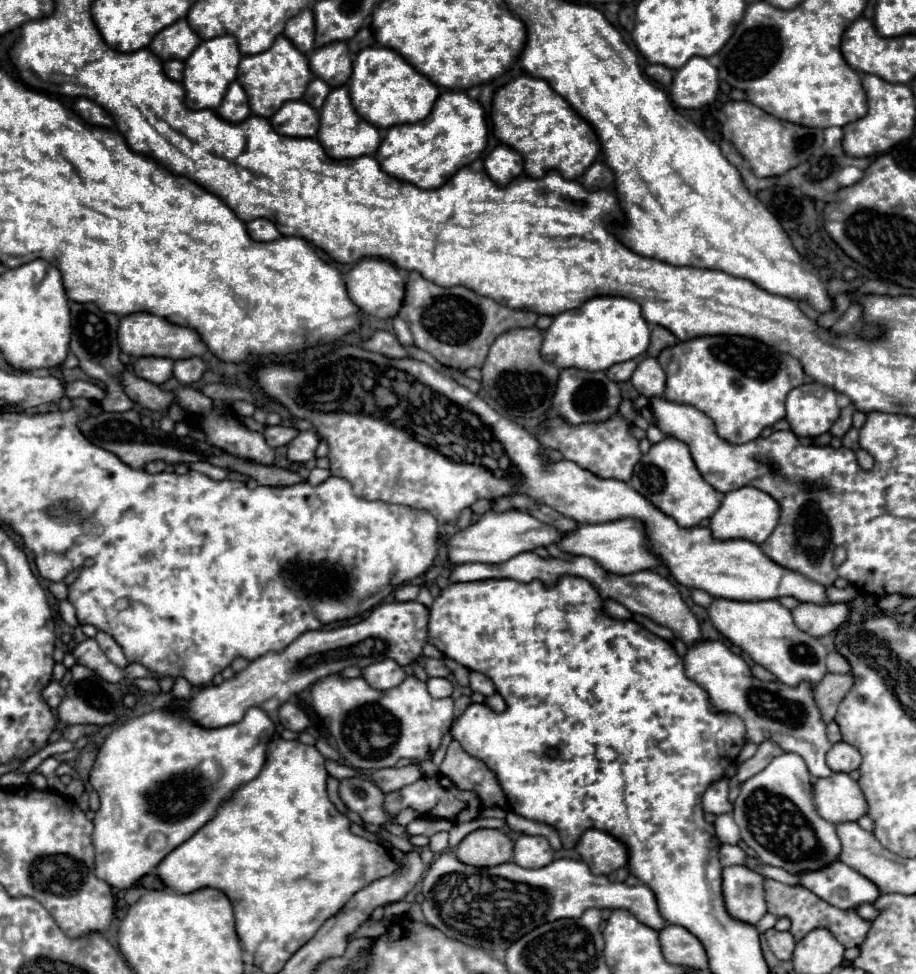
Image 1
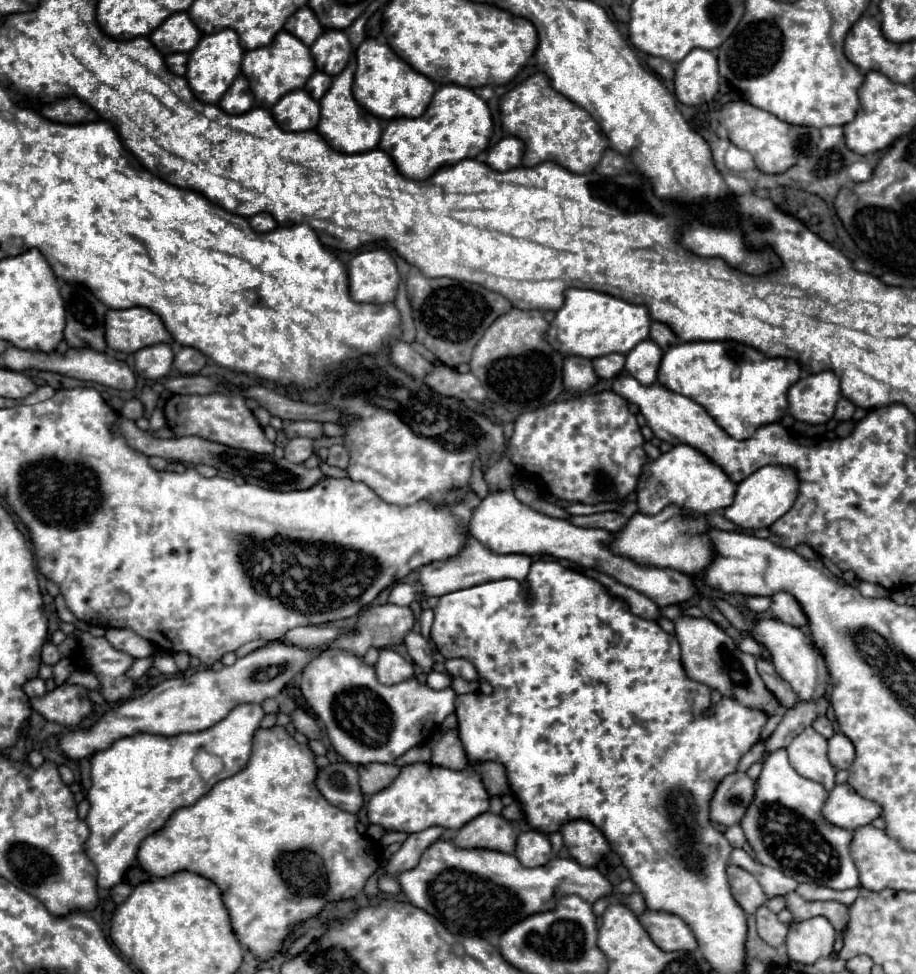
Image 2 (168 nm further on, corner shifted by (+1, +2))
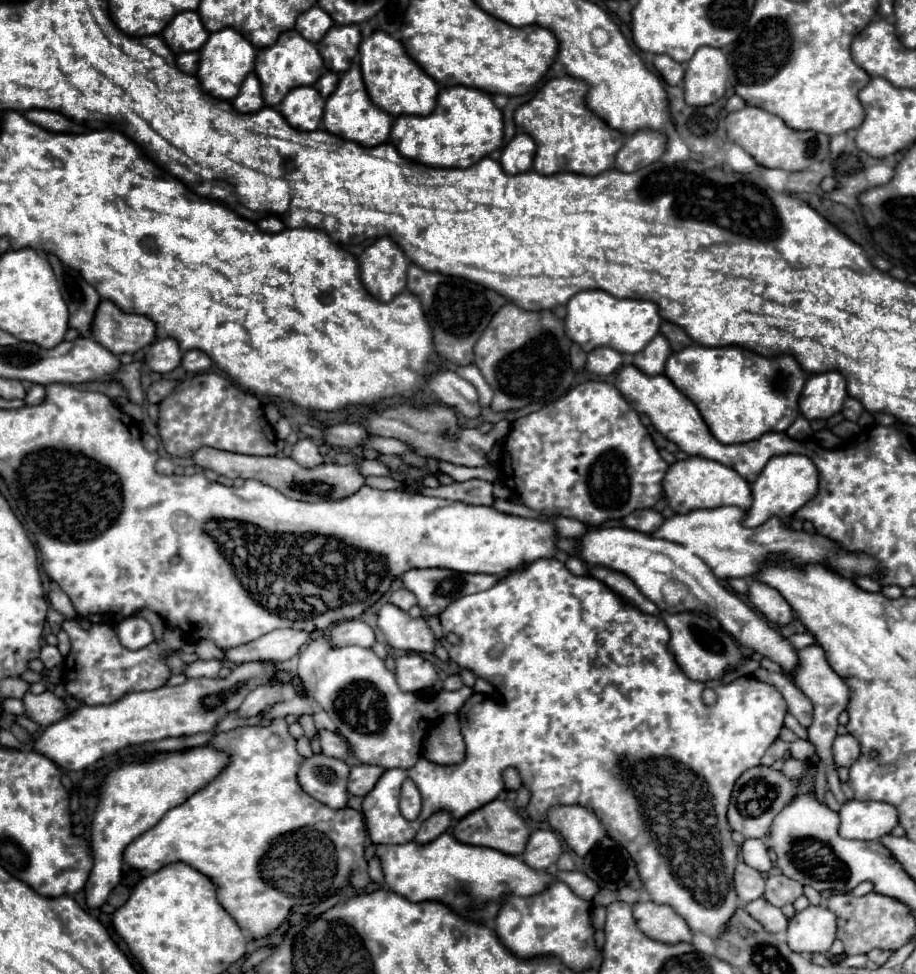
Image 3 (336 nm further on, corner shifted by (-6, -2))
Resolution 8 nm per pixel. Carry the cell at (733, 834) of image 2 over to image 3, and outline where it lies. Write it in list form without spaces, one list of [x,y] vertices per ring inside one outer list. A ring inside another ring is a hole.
[[[747,838],[743,842],[743,846],[741,846],[741,854],[743,854],[745,864],[751,866],[751,868],[755,868],[755,870],[759,870],[759,872],[769,872],[769,868],[773,866],[763,840]]]

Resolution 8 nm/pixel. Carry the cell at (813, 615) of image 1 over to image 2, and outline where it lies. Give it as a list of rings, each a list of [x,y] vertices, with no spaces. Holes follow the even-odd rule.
[[[778,592],[770,596],[772,604],[770,604],[770,614],[774,618],[778,618],[780,622],[786,622],[790,626],[806,626],[808,620],[800,608],[800,604],[794,600],[792,594],[788,592]]]

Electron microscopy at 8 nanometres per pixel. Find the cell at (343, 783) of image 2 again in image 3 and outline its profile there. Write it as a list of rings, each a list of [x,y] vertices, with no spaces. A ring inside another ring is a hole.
[[[315,754],[303,762],[297,778],[303,790],[319,802],[329,808],[345,808],[349,802],[349,772],[351,768],[343,760]]]

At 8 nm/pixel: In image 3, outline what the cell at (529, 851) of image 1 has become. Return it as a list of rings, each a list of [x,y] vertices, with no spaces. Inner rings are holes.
[[[535,830],[523,852],[523,862],[533,870],[551,868],[563,852],[561,838],[553,830]]]

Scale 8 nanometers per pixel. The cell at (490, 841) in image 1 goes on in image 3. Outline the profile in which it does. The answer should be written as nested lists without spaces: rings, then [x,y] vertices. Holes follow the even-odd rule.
[[[493,800],[493,802],[485,804],[483,808],[471,812],[463,820],[459,820],[457,826],[463,826],[463,828],[455,828],[455,832],[453,832],[453,836],[459,842],[473,844],[473,846],[495,848],[499,852],[513,854],[513,856],[521,856],[523,850],[525,850],[525,844],[529,840],[529,828],[527,828],[527,824],[519,816],[519,812],[515,812],[513,808],[509,808],[507,802],[503,802],[503,800]]]

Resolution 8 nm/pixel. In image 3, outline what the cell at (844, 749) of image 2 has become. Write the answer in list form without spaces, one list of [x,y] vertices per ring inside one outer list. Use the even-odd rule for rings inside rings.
[[[851,734],[835,738],[835,742],[833,742],[833,756],[835,756],[835,764],[837,766],[851,768],[851,764],[859,758],[859,754],[861,754],[859,752],[859,742]]]

